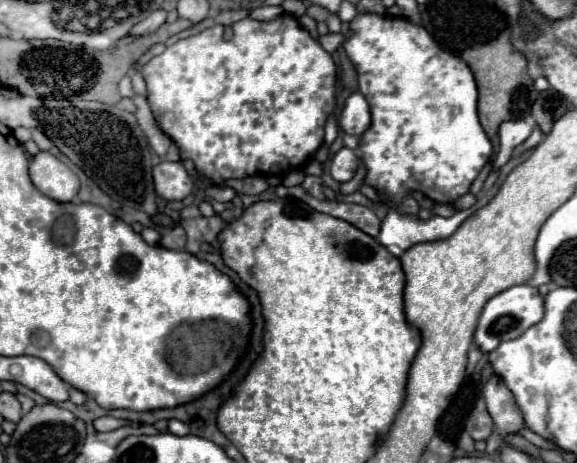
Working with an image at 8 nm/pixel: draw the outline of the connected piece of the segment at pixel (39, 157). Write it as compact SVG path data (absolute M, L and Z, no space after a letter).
M39 151L31 159L29 173L33 185L49 199L59 203L69 203L77 197L79 191L77 175L47 151Z

